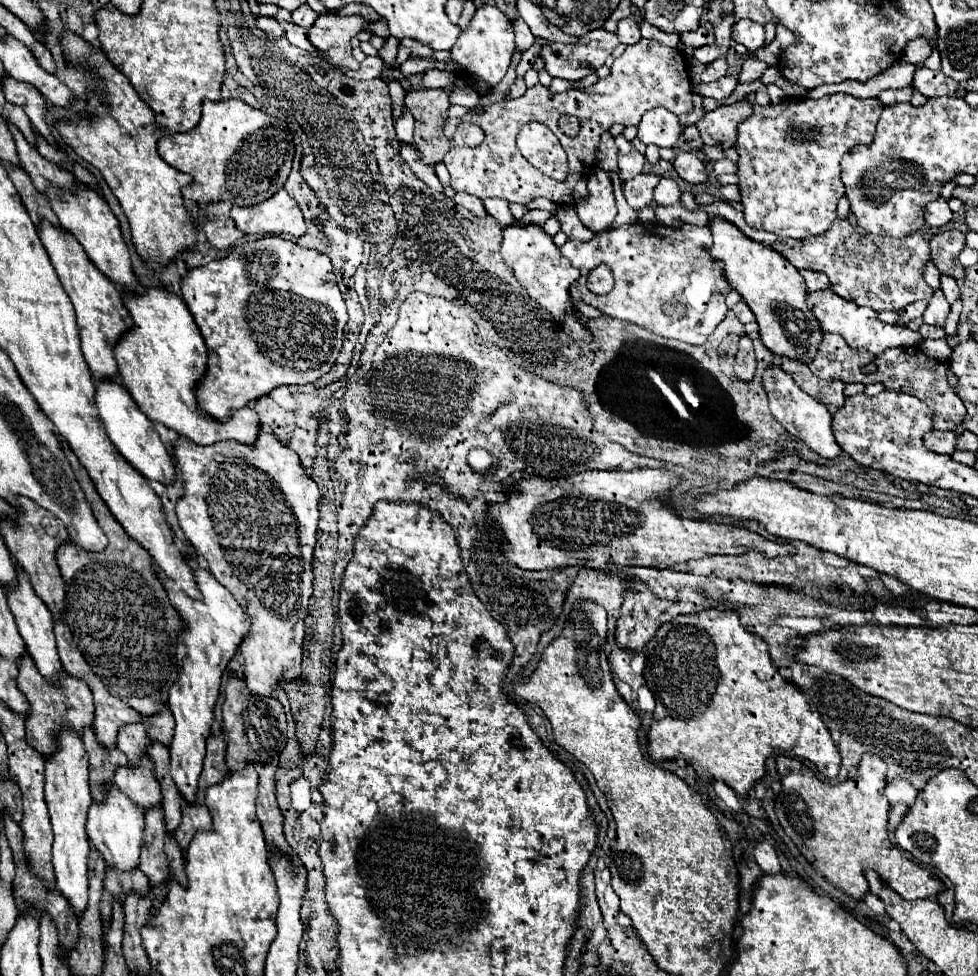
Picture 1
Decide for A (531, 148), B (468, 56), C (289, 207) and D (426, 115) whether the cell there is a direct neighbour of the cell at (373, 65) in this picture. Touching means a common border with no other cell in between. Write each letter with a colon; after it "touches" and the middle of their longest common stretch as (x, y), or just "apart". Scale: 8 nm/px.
A: apart
B: apart
C: apart
D: apart

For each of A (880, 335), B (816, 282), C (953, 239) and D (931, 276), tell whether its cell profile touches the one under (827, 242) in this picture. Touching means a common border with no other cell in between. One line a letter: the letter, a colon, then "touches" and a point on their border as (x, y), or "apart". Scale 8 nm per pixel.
A: touches (852, 301)
B: touches (818, 271)
C: touches (930, 248)
D: touches (923, 275)

